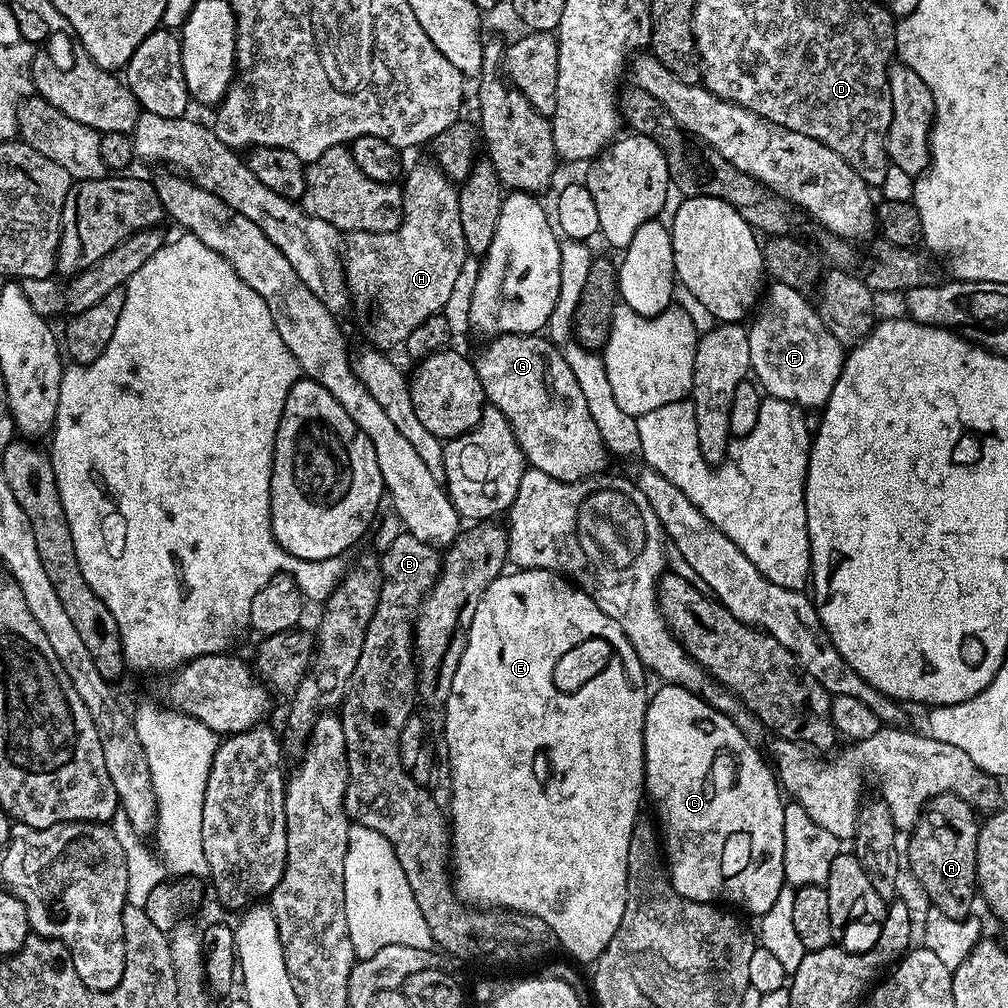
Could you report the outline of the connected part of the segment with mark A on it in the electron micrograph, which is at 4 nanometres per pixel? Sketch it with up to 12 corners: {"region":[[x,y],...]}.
{"region":[[935,796],[911,829],[906,864],[942,914],[978,900],[971,804]]}

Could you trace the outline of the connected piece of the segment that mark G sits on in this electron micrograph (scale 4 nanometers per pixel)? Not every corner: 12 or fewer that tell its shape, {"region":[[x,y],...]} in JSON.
{"region":[[498,335],[474,356],[527,463],[566,482],[610,453],[563,351]]}

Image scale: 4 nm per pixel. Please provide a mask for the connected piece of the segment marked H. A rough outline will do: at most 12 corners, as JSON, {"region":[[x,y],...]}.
{"region":[[403,177],[404,218],[350,232],[342,259],[367,343],[399,349],[470,260],[458,188]]}

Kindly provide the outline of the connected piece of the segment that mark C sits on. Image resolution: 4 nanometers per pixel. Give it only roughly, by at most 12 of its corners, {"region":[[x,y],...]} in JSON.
{"region":[[651,693],[644,786],[682,898],[786,887],[782,789],[702,696]]}

